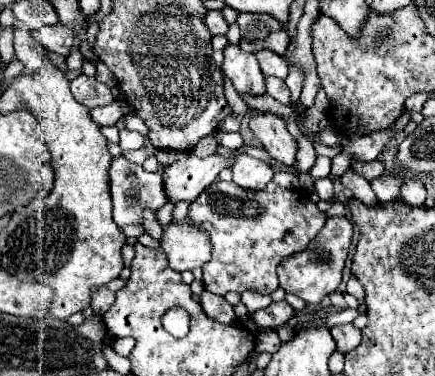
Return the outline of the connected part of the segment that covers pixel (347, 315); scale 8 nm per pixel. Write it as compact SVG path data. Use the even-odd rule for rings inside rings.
M348 308L348 310L342 310L342 312L330 314L330 318L328 318L326 326L328 326L328 328L332 328L334 324L344 324L344 322L354 322L354 318L358 318L360 314L364 314L364 310L360 310L360 308L356 308L356 310Z

